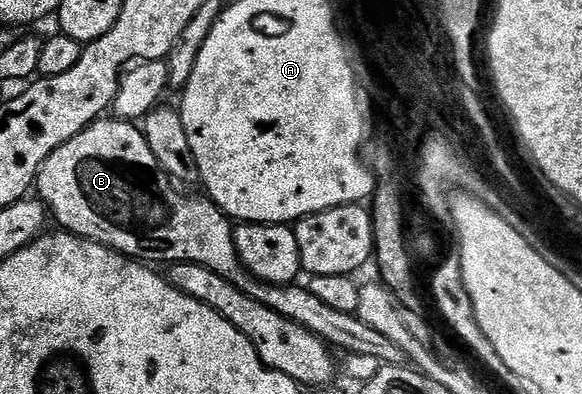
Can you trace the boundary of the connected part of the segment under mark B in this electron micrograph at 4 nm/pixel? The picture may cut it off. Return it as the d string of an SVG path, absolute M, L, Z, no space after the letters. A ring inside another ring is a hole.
M104 116L92 122L78 136L74 136L62 148L50 152L50 156L42 164L40 174L36 177L34 187L39 201L56 217L57 227L63 228L69 234L76 234L79 238L89 238L119 254L127 254L129 258L143 260L148 264L171 264L173 262L193 262L202 264L218 276L222 276L232 286L250 296L258 304L273 310L288 318L294 324L306 328L314 336L318 336L325 344L337 346L344 350L345 355L357 354L360 357L371 358L385 366L403 366L408 362L406 352L394 344L394 340L386 340L382 332L370 328L361 318L350 312L338 312L338 308L330 308L330 304L322 304L318 296L314 296L307 285L289 284L286 286L272 286L262 282L248 273L236 251L236 235L233 223L227 214L207 196L201 198L187 198L179 194L177 183L168 177L168 173L161 168L154 152L150 152L150 144L146 140L143 129L135 121L121 120L115 116Z

